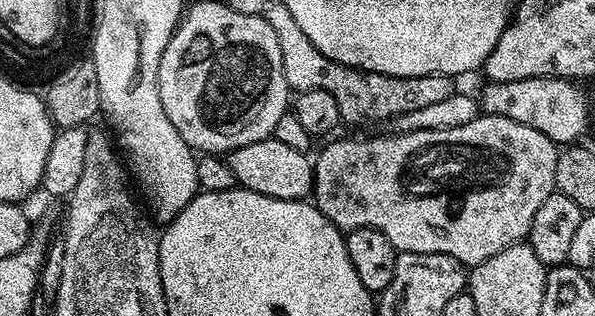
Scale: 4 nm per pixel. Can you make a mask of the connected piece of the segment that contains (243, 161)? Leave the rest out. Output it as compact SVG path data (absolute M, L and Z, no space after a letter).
M274 138L249 142L249 146L234 148L231 152L226 153L225 159L229 170L233 170L233 178L238 187L248 188L257 194L265 194L269 198L302 200L310 197L315 187L315 170L308 153L292 150L291 147L285 146L285 142L277 142Z

